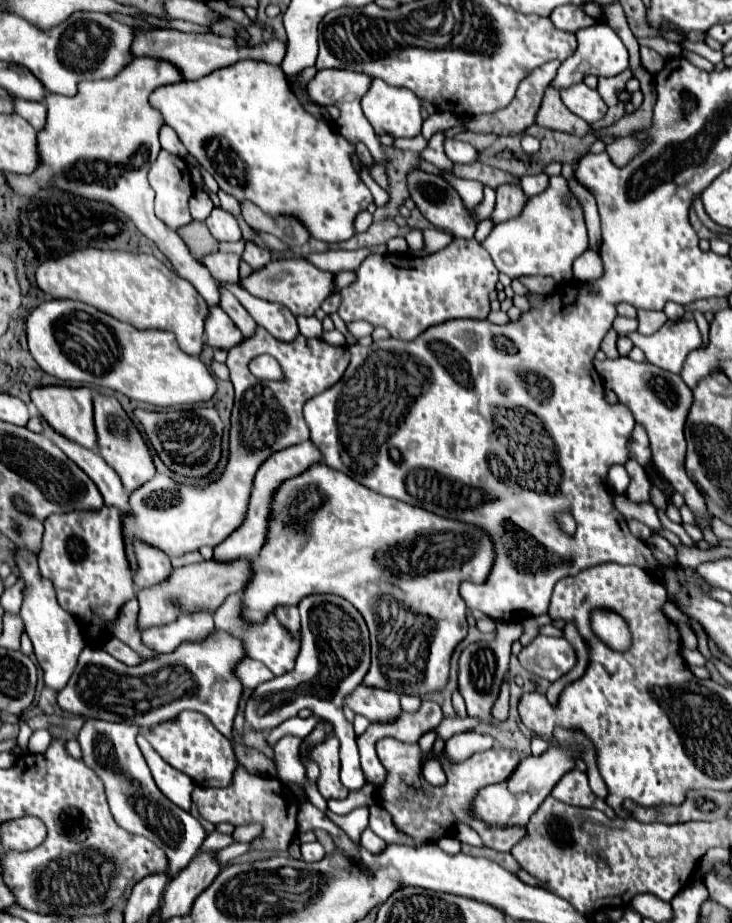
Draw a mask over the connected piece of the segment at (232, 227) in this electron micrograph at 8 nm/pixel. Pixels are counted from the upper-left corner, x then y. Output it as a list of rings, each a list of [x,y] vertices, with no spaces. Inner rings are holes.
[[[213,208],[205,224],[217,242],[239,242],[241,240],[241,230],[235,218],[221,208]]]

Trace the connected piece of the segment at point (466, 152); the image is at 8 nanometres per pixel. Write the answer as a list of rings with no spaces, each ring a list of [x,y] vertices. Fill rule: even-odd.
[[[445,138],[445,154],[451,162],[461,162],[461,164],[471,164],[477,158],[477,152],[471,144],[453,138]]]

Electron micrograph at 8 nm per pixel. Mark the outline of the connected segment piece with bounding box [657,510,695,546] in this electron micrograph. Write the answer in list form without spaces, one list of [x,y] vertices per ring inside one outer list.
[[[657,510],[657,513],[659,518],[661,518],[661,524],[663,524],[667,530],[671,530],[673,534],[677,534],[677,536],[681,538],[681,542],[683,542],[683,544],[687,544],[687,546],[695,546],[695,542],[689,538],[689,534],[683,530],[683,526],[681,526],[681,524],[671,522],[663,510]]]

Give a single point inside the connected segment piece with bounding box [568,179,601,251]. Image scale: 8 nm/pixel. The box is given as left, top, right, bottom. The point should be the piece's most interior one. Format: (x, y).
(592, 220)

